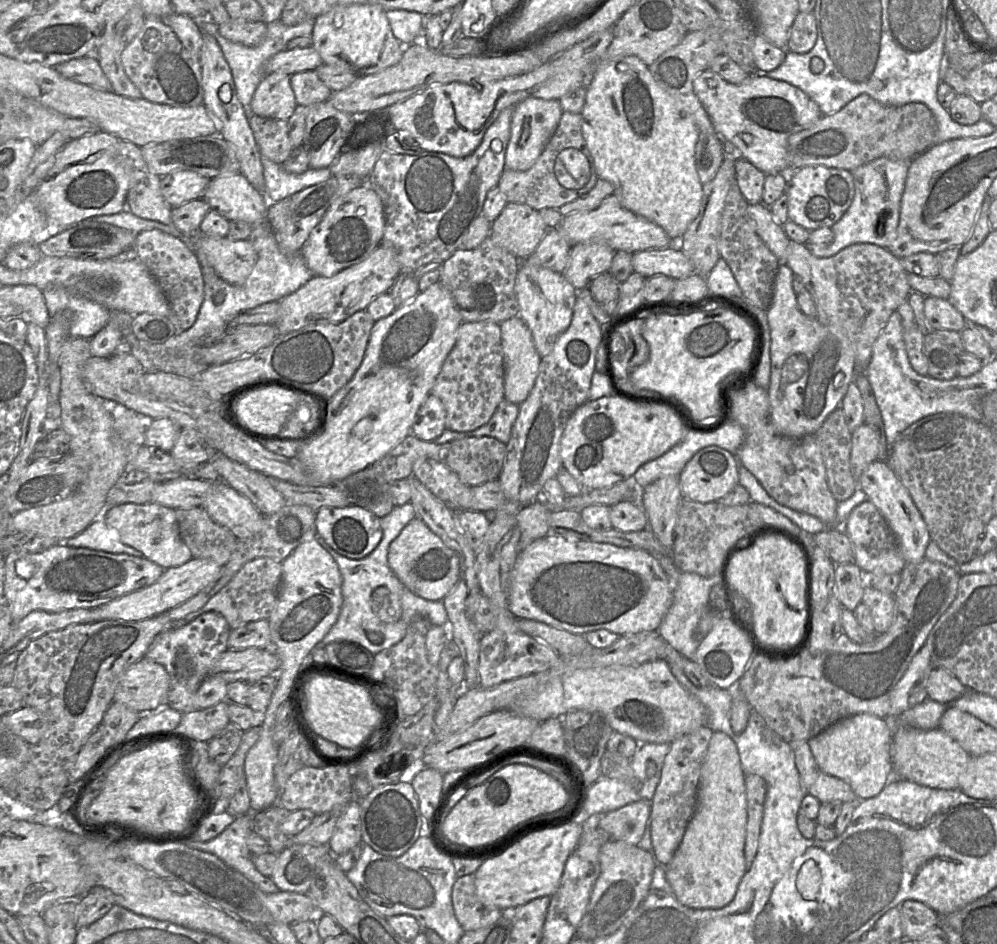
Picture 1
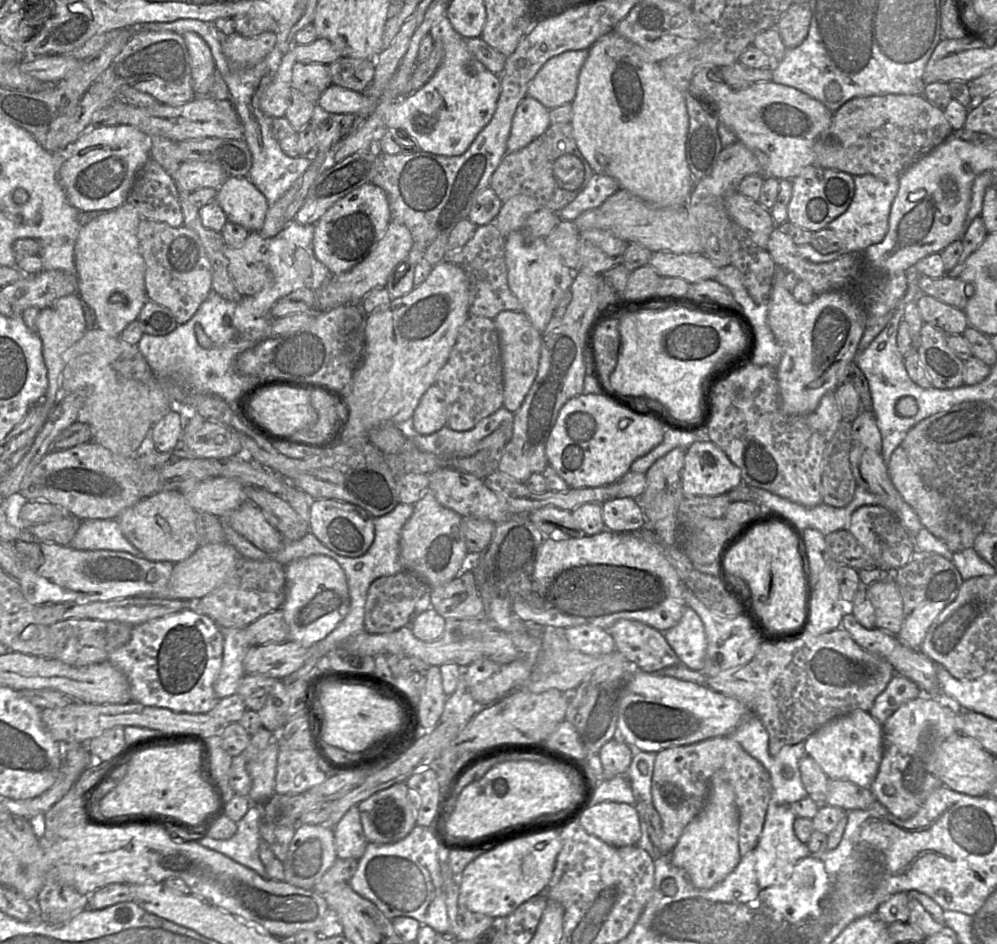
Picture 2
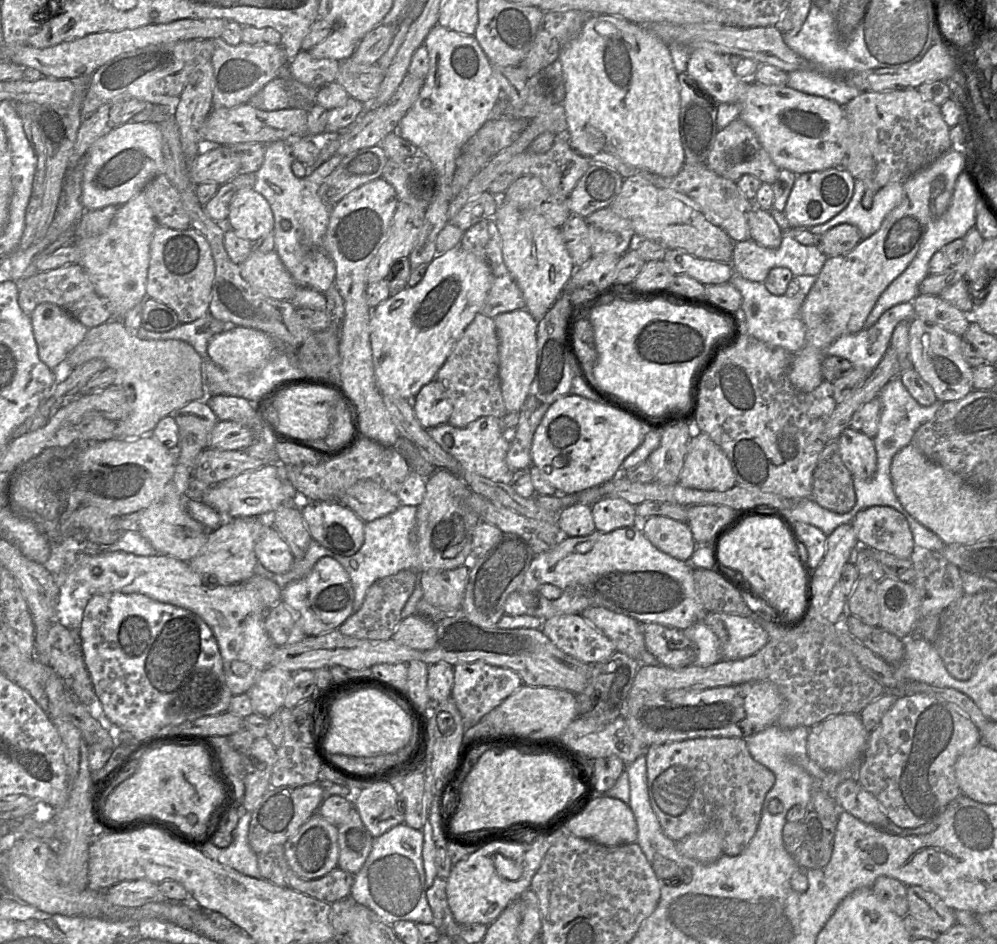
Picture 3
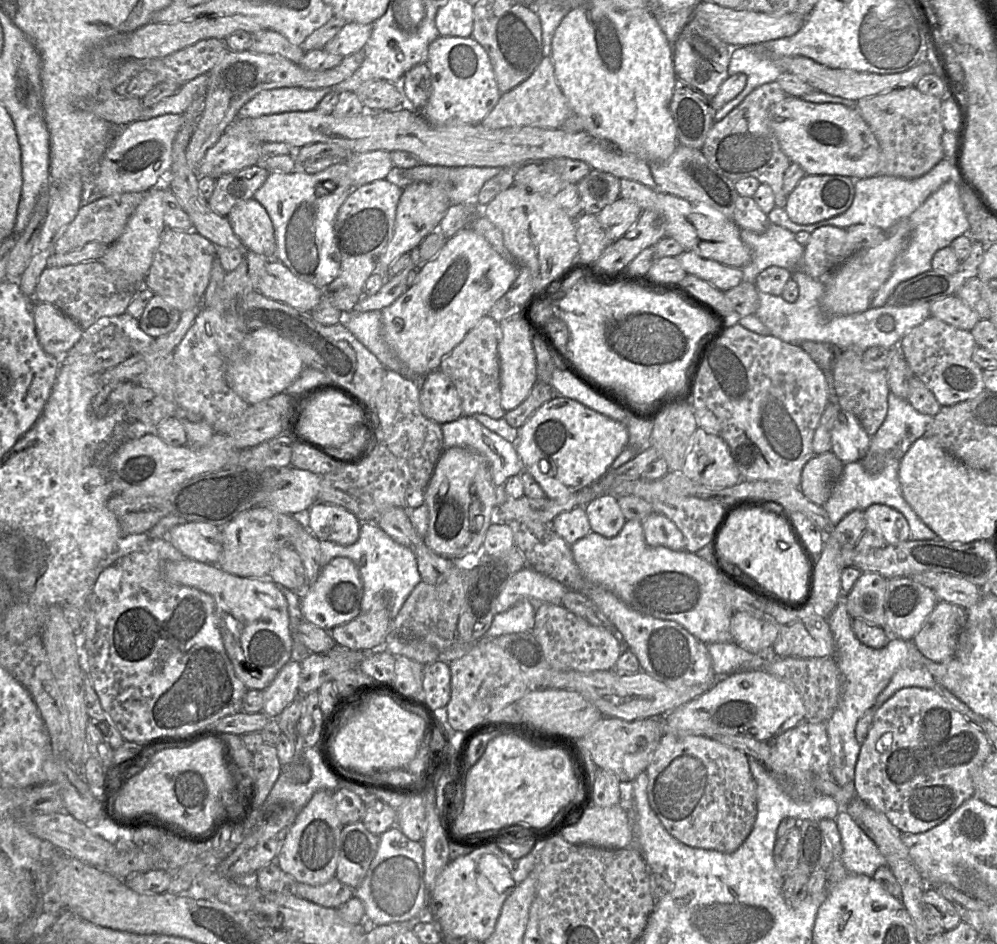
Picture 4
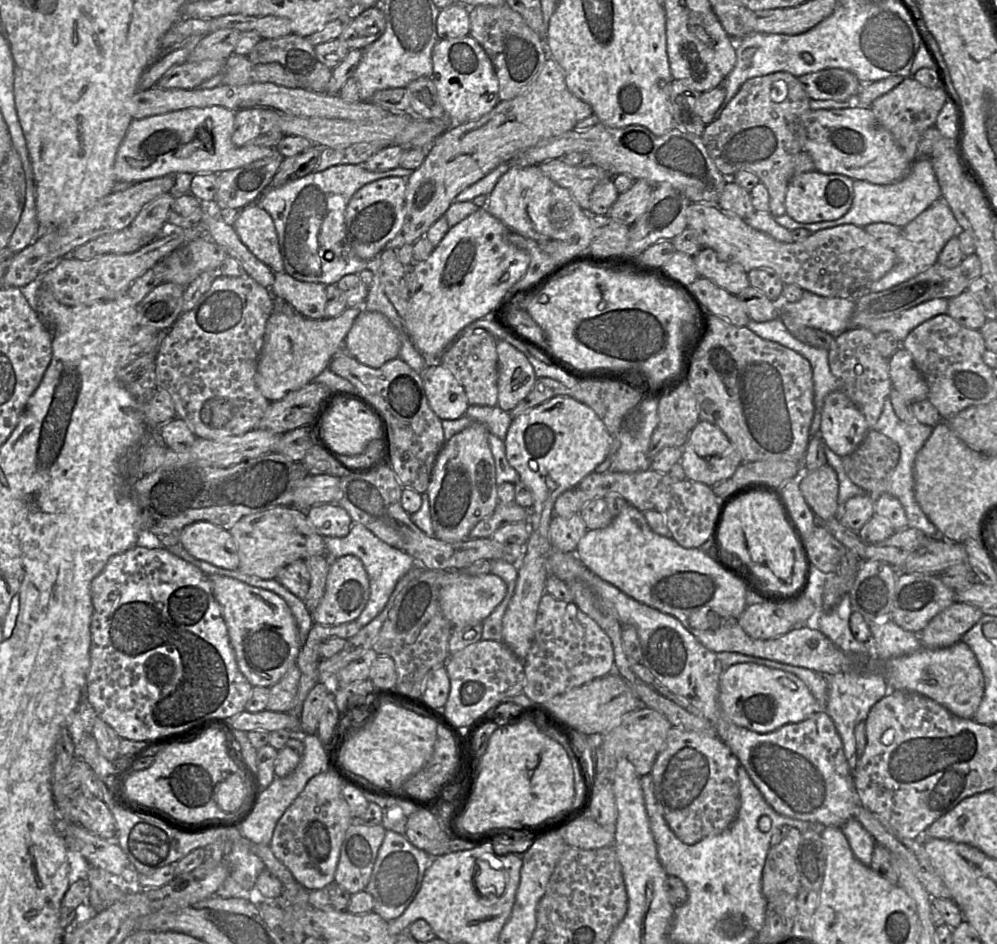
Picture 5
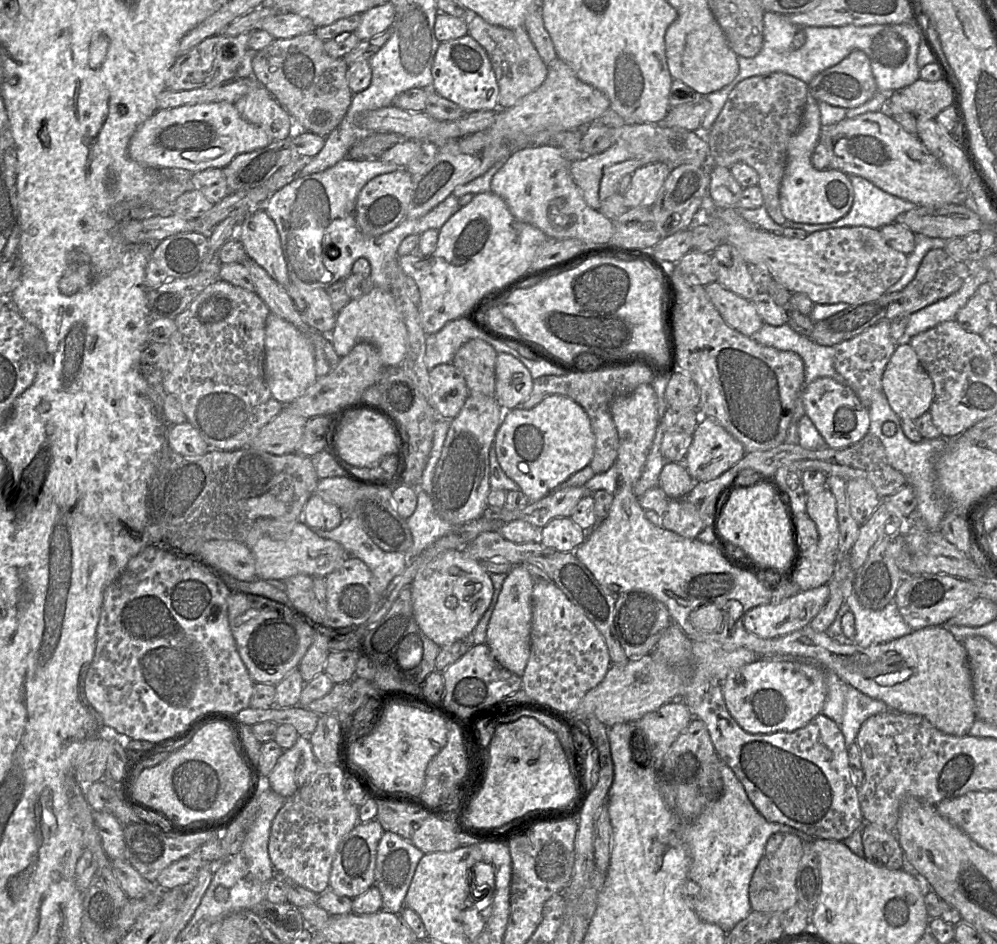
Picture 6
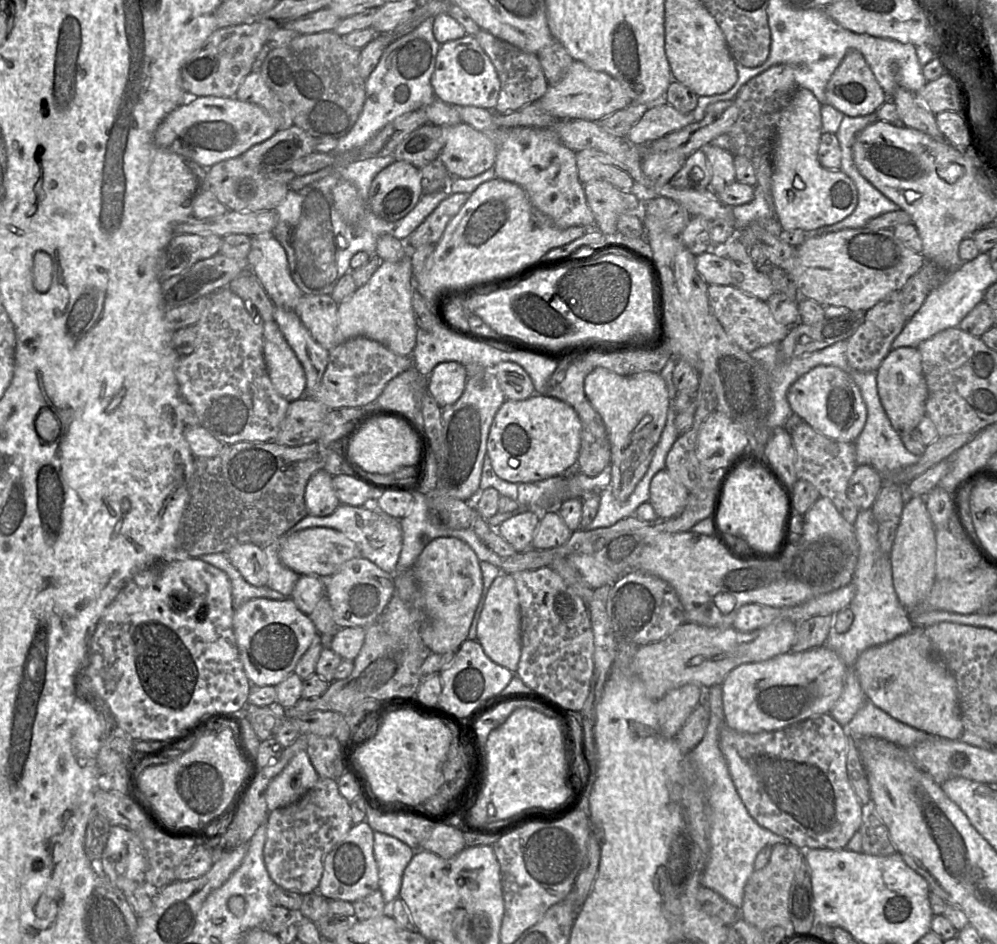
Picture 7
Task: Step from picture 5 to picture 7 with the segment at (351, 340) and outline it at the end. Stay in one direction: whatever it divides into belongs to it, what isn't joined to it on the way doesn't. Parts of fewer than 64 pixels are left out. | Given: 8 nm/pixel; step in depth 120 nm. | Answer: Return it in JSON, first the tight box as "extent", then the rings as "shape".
{"extent":[335,257,417,356],"shape":[[[411,257],[398,262],[381,261],[369,281],[348,299],[338,303],[335,345],[363,336],[378,341],[393,353],[411,356],[416,345],[417,325],[412,308],[414,278]]]}

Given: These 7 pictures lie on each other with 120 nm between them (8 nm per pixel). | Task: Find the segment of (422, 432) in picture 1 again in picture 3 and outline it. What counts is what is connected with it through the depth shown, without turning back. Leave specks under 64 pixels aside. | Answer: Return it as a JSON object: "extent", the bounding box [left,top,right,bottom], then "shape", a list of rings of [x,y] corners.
{"extent":[411,379,453,429],"shape":[[[437,379],[423,386],[411,403],[418,421],[425,429],[448,423],[453,412],[450,393]]]}

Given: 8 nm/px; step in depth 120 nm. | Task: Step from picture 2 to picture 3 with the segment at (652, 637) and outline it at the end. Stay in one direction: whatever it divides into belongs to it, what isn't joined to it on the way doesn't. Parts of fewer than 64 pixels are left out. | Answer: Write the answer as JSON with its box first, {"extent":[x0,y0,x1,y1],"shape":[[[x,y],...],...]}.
{"extent":[580,607,658,664],"shape":[[[602,607],[587,608],[580,615],[607,636],[618,652],[640,664],[658,664],[646,649],[643,627],[636,619]]]}

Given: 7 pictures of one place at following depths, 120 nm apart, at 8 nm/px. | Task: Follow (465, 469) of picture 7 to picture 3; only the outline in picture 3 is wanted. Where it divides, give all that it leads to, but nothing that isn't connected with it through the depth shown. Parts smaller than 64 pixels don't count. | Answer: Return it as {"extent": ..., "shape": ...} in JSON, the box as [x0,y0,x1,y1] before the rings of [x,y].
{"extent":[416,469,481,572],"shape":[[[436,469],[427,478],[425,496],[417,506],[416,514],[416,535],[422,572],[429,569],[455,569],[463,566],[467,557],[470,562],[477,558],[472,554],[472,534],[481,519],[466,505],[470,493],[470,488],[460,477],[445,469]]]}

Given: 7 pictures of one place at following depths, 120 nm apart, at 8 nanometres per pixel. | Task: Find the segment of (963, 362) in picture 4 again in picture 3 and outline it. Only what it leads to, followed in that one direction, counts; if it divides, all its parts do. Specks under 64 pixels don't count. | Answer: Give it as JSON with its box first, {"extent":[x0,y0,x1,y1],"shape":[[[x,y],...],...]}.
{"extent":[909,317,972,402],"shape":[[[915,317],[909,323],[909,350],[913,368],[934,391],[941,402],[960,400],[972,390],[972,367],[965,361],[961,351],[963,337],[949,332],[939,325]]]}

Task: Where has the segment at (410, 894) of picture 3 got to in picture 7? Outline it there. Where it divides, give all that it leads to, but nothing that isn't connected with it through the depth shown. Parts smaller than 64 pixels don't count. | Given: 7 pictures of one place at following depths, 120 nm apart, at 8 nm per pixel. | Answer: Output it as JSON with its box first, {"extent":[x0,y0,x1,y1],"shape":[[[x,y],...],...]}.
{"extent":[373,832,415,905],"shape":[[[374,832],[373,853],[378,867],[379,890],[387,905],[399,898],[402,876],[415,850],[399,839]]]}

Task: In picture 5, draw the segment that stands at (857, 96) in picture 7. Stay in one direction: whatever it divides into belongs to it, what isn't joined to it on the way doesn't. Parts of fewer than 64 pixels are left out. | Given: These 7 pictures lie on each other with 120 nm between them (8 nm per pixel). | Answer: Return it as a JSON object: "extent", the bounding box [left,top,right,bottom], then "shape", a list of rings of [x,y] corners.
{"extent":[798,68,861,102],"shape":[[[841,68],[824,69],[798,77],[810,99],[845,102],[856,95],[861,82],[851,72]]]}

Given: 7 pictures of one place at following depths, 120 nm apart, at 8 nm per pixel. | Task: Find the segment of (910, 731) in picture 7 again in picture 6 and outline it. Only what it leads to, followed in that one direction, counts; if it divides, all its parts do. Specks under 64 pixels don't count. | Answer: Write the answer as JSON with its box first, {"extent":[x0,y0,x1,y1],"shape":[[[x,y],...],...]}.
{"extent":[840,686,890,748],"shape":[[[852,686],[845,694],[845,709],[840,729],[846,748],[856,741],[861,725],[871,716],[888,712],[890,708],[882,701],[871,698]]]}

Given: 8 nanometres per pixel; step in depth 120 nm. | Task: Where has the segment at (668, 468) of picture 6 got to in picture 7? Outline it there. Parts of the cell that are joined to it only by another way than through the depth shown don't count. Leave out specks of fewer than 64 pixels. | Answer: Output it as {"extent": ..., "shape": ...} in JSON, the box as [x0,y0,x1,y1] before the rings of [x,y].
{"extent":[648,468,690,519],"shape":[[[664,468],[651,480],[648,502],[654,508],[658,519],[670,519],[686,506],[690,493]]]}

